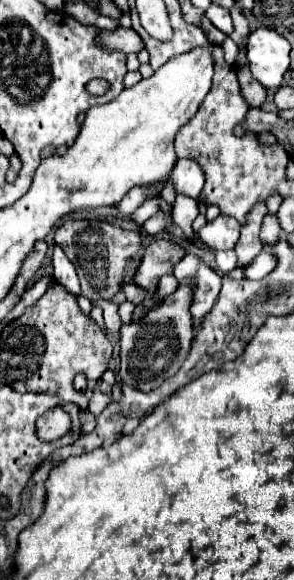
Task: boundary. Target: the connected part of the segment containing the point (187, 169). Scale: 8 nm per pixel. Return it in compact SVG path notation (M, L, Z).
M179 159L177 165L173 167L171 179L173 179L173 185L175 185L177 193L189 195L193 199L199 197L199 193L203 189L203 183L205 183L203 169L193 159Z

